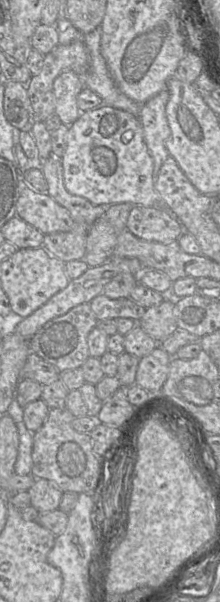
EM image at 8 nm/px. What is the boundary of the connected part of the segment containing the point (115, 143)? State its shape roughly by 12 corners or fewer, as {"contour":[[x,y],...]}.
{"contour":[[101,105],[69,126],[70,194],[177,218],[154,187],[142,123]]}

